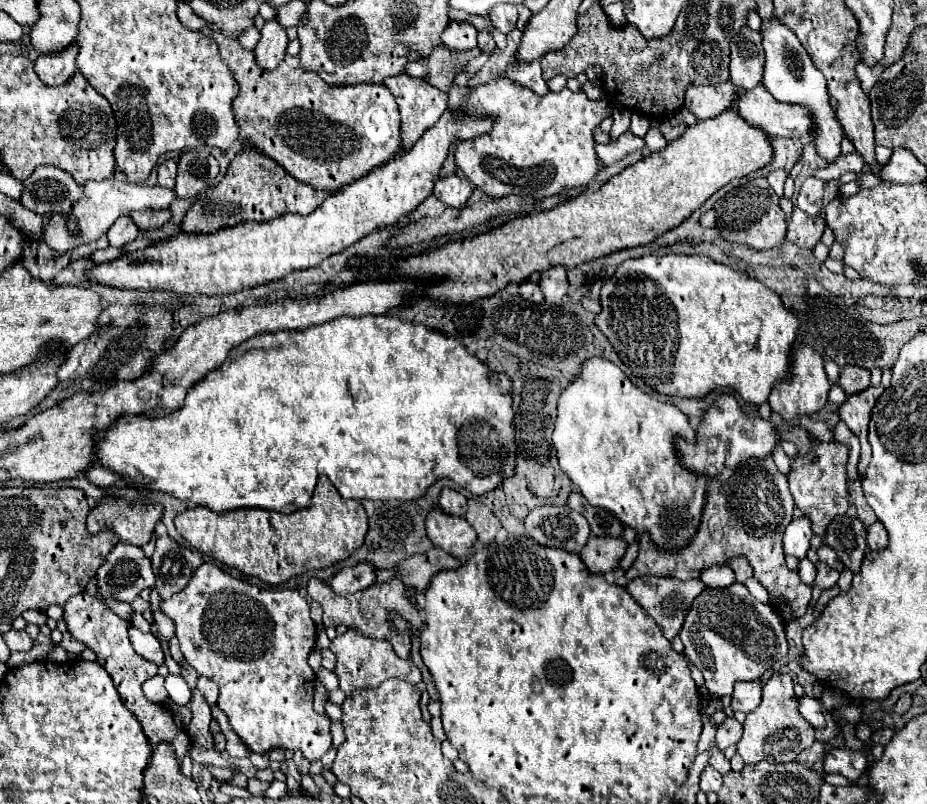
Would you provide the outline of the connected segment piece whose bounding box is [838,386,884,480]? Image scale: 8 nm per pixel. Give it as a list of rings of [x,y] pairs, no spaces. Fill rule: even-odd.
[[[870,386],[860,396],[848,396],[848,400],[840,406],[838,416],[840,420],[850,428],[854,436],[858,436],[862,452],[860,452],[860,462],[858,462],[858,478],[862,480],[866,474],[866,468],[870,464],[870,442],[868,442],[868,422],[870,422],[870,412],[878,400],[878,396],[884,392],[884,386]]]

